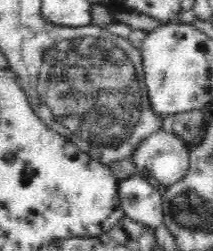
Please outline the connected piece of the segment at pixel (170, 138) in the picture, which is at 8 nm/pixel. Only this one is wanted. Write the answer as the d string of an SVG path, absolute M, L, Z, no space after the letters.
M159 130L147 137L137 150L133 152L131 160L135 163L139 174L145 177L157 179L157 184L168 187L170 184L181 180L188 171L190 162L190 149L185 142L181 141L175 133Z

